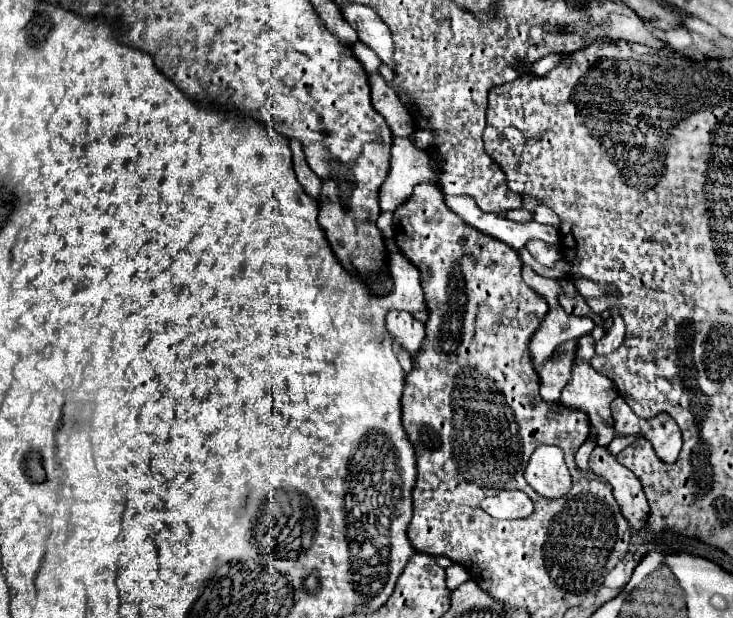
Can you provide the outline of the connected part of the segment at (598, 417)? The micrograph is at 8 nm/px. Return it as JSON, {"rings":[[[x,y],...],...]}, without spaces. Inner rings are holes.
{"rings":[[[585,334],[577,342],[579,342],[579,348],[577,348],[577,366],[573,370],[573,378],[569,380],[569,384],[561,392],[561,404],[583,410],[589,416],[589,422],[593,426],[595,444],[597,446],[609,446],[613,436],[615,436],[615,430],[613,430],[613,424],[611,424],[611,408],[609,408],[609,404],[617,398],[615,384],[607,376],[601,376],[597,370],[593,370],[587,364],[587,360],[595,354],[595,340],[589,334]]]}

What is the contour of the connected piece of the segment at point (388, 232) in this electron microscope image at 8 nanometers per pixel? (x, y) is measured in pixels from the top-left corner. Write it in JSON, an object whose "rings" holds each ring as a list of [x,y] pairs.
{"rings":[[[381,212],[379,218],[377,218],[377,228],[379,232],[383,232],[383,240],[389,240],[393,236],[393,214],[391,212]]]}

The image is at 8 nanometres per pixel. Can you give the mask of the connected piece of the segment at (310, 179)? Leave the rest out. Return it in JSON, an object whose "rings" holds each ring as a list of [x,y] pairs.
{"rings":[[[289,140],[289,146],[291,146],[291,152],[293,152],[293,164],[295,164],[295,174],[297,174],[299,184],[303,186],[303,190],[311,198],[315,198],[315,202],[319,202],[319,198],[321,198],[319,196],[319,192],[321,192],[321,180],[307,166],[303,150],[301,150],[301,144],[297,140]]]}

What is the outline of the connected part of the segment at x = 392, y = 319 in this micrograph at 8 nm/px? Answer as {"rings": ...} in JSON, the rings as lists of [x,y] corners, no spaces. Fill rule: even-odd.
{"rings":[[[401,310],[387,312],[387,330],[403,348],[407,348],[411,356],[415,356],[425,338],[425,326],[417,322],[409,312]]]}

